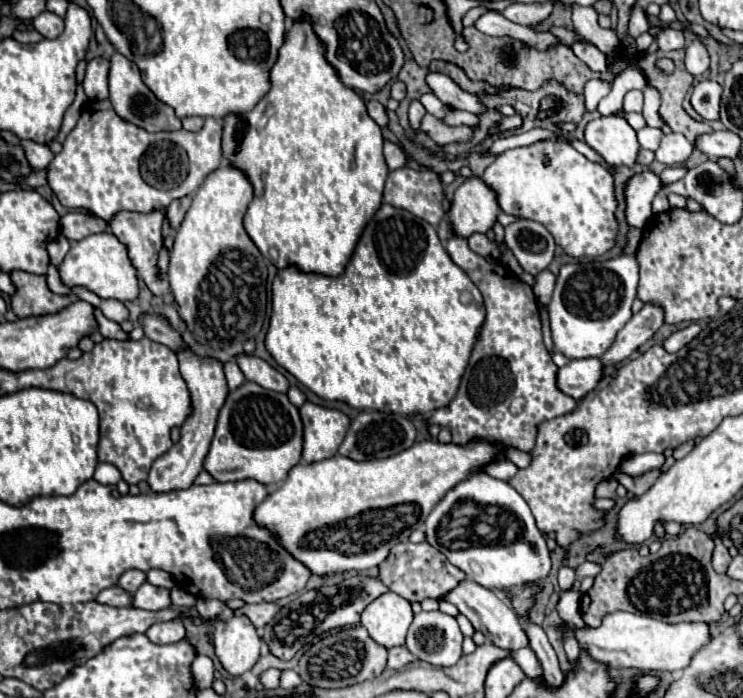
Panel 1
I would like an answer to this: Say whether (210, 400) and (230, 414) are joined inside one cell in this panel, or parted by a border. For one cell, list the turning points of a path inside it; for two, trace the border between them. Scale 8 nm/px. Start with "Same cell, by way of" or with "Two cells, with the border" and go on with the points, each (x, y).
Two cells, with the border (204, 469), (203, 462), (214, 436), (220, 409), (227, 401), (230, 391)

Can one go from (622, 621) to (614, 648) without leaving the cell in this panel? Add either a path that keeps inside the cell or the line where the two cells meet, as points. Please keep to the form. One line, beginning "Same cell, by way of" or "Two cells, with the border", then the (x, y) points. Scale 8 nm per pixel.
Same cell, by way of (620, 635)

